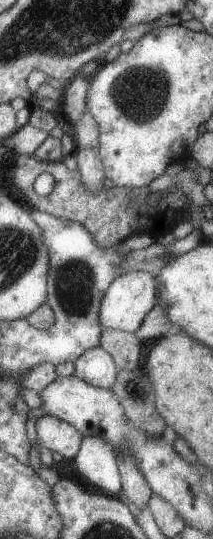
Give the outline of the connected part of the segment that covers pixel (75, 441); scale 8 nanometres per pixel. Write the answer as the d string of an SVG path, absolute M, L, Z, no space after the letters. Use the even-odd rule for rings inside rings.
M43 415L36 420L36 444L33 444L28 452L28 465L36 471L39 465L39 452L45 448L64 456L64 458L76 457L81 446L82 436L76 428L70 424L55 418Z

